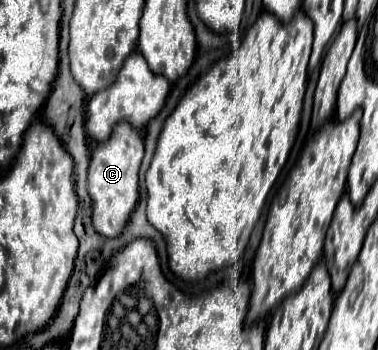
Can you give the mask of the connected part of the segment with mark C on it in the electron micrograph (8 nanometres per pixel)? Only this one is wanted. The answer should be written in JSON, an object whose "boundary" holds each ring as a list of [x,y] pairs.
{"boundary":[[[121,126],[113,142],[101,142],[91,150],[91,166],[87,188],[91,196],[91,224],[97,234],[107,238],[117,238],[123,234],[131,212],[139,202],[139,166],[143,160],[143,138],[137,130]]]}

